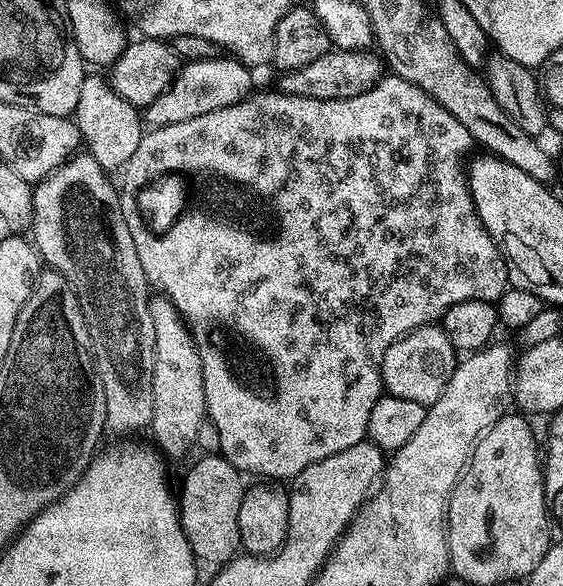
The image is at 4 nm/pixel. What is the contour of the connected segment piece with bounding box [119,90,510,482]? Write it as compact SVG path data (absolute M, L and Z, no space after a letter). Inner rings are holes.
M279 90L259 92L234 106L226 106L226 110L214 110L210 114L190 118L190 122L178 122L145 131L138 142L138 150L134 150L134 154L130 154L124 163L124 188L122 184L119 194L122 214L126 218L126 226L130 226L130 238L134 238L138 259L142 262L142 270L148 275L149 285L162 286L161 291L179 309L192 331L196 349L202 358L202 378L208 407L206 416L210 424L216 427L216 440L220 443L219 455L228 459L241 474L249 477L252 475L252 478L267 478L272 482L288 482L306 466L322 462L322 458L330 458L330 454L350 450L350 446L358 446L358 442L366 439L370 410L374 410L374 402L378 402L382 395L380 363L395 340L424 324L436 324L445 310L458 302L495 302L502 293L508 291L510 285L508 266L501 249L486 230L482 218L478 218L466 172L456 172L456 168L452 168L452 172L444 172L444 180L400 180L400 168L396 168L396 164L400 164L400 156L392 156L392 152L400 152L400 148L404 148L404 116L372 116L372 96L366 94L341 100L319 100L288 96ZM348 112L354 112L354 116L350 114L350 118L354 118L350 120L350 138ZM376 128L384 128L384 144L378 152L390 164L380 166L382 174L386 172L386 176L380 178L386 180L374 184L376 188L372 188L372 184L368 188L366 182L360 182L360 168L356 176L350 174L348 178L344 170L336 170L336 164L344 166L346 160L356 160L350 156L360 156L360 148L366 150L364 154L368 154L368 150L374 154L376 148L372 148L372 136L376 136ZM183 180L184 196L188 199L184 209L177 216L172 212L160 212L156 216L157 224L152 224L151 218L140 209L140 191L149 188L149 198L160 200L164 192L174 191ZM348 180L352 192L348 192Z

